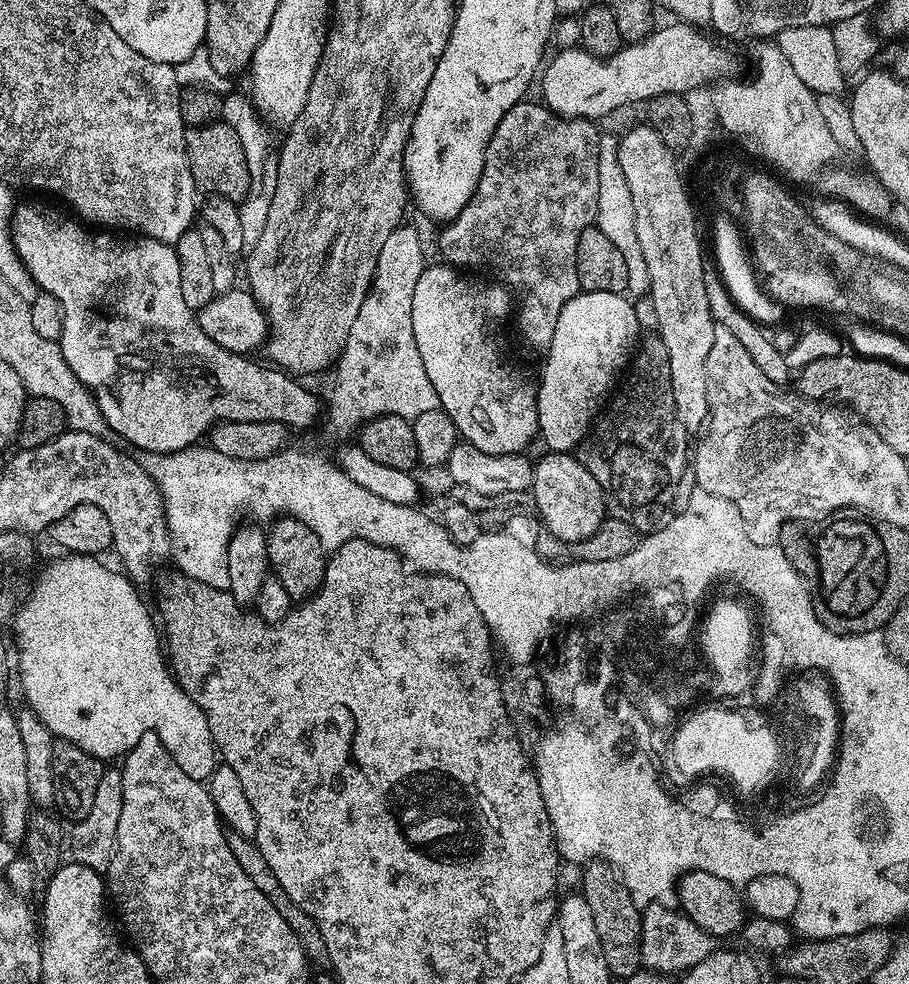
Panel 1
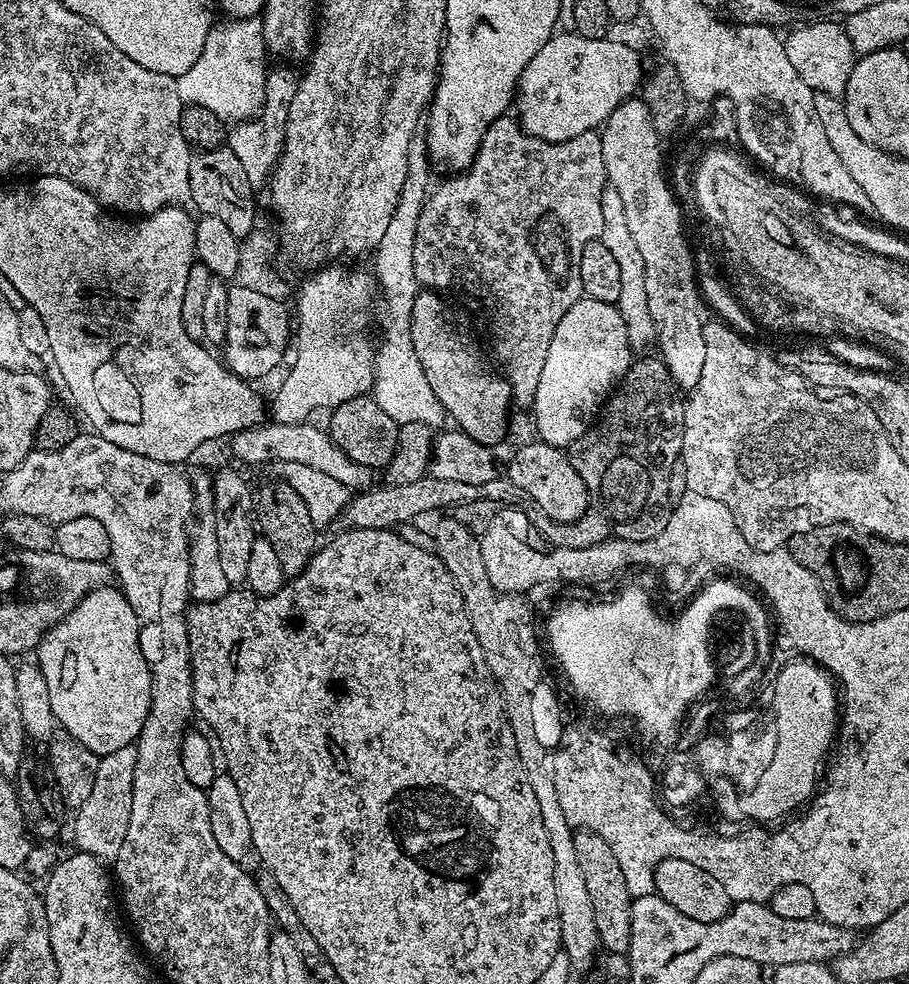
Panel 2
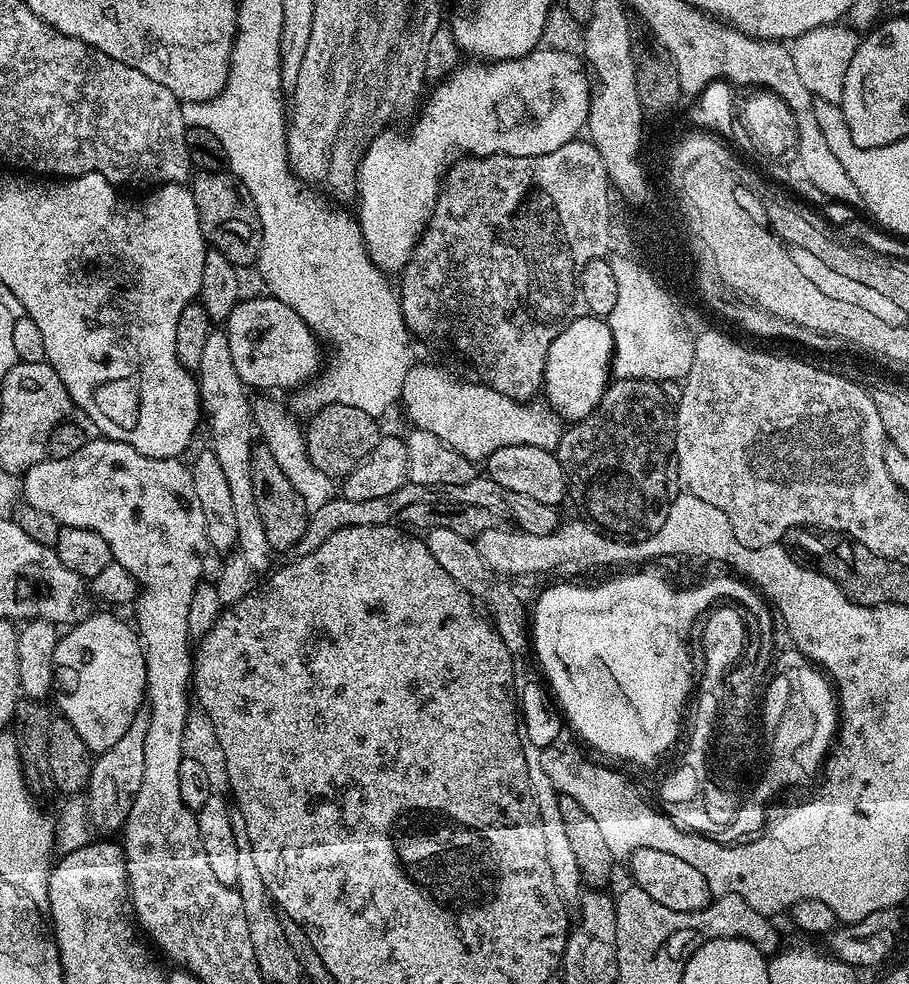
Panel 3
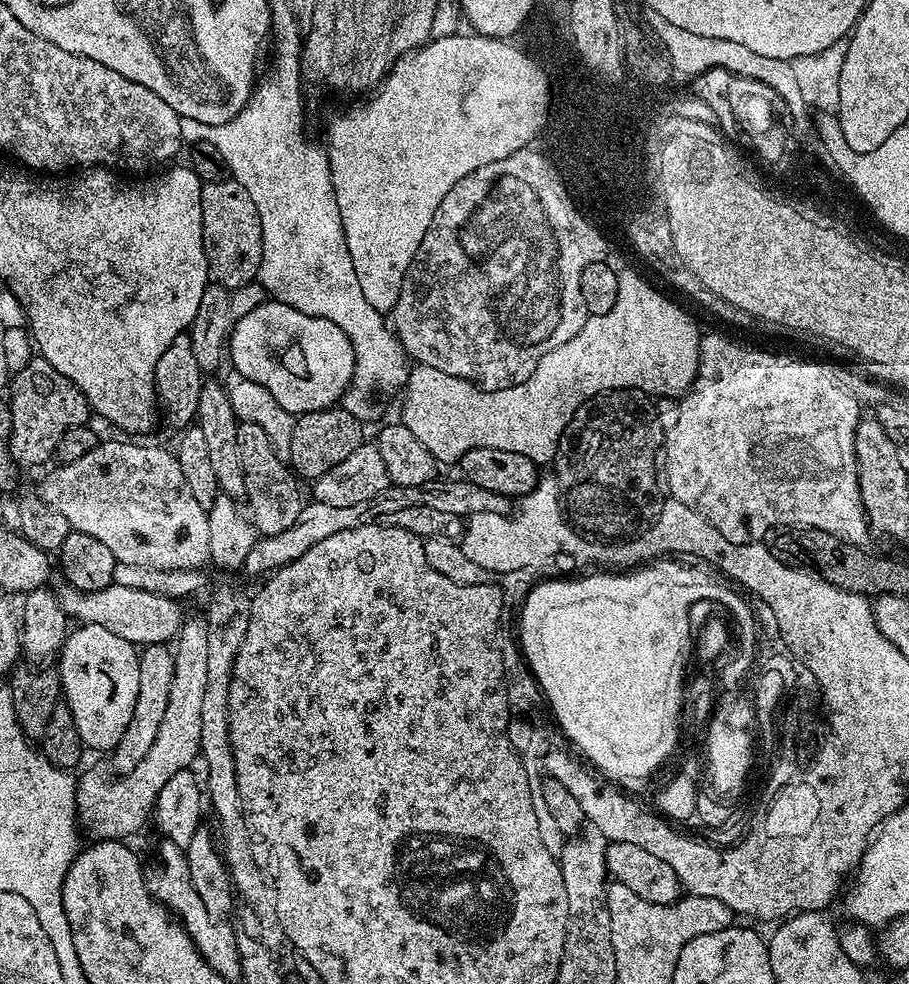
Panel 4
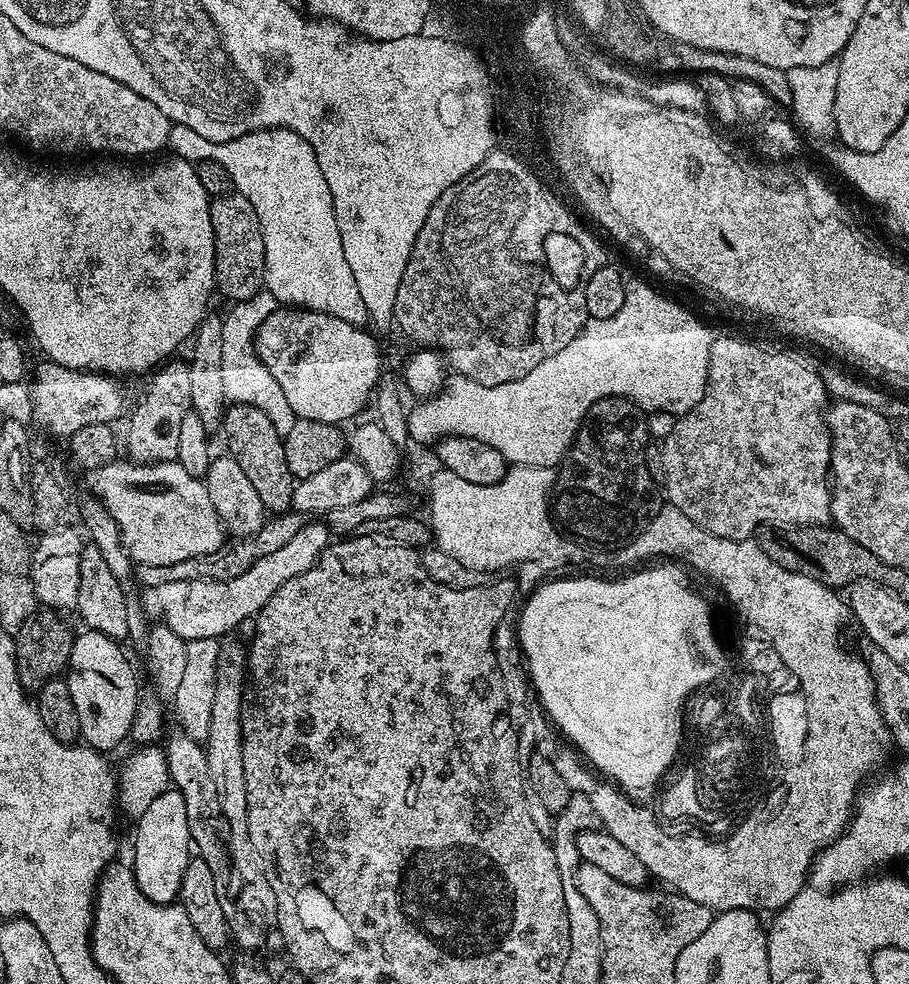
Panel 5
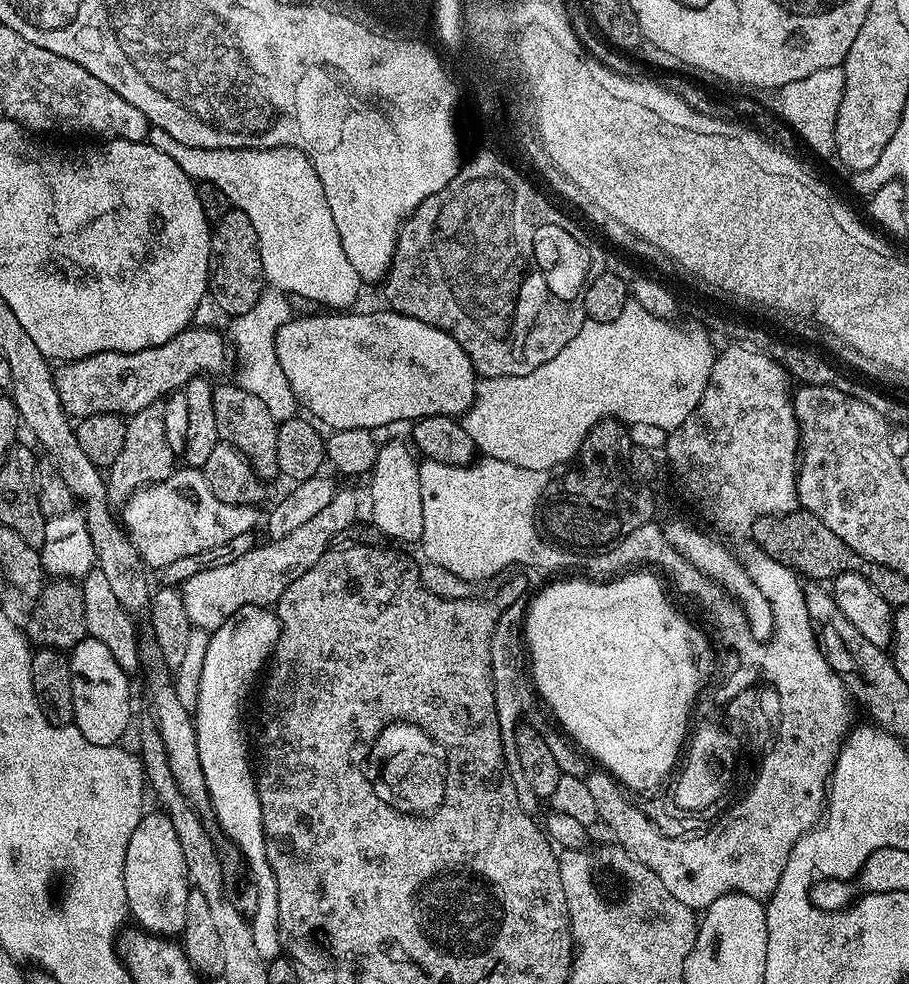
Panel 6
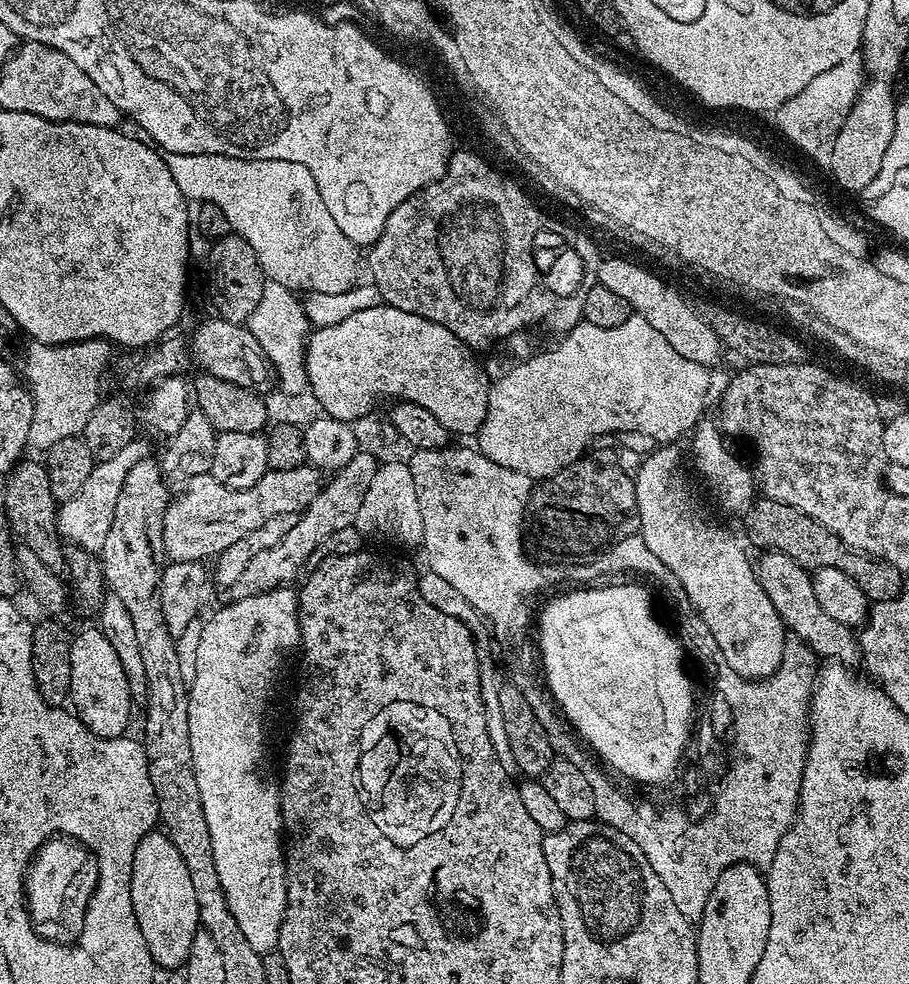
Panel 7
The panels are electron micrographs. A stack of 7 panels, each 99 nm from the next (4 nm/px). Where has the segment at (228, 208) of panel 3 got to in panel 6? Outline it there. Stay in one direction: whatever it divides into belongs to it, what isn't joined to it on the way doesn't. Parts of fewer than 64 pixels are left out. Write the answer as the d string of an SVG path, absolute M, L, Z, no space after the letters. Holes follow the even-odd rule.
M231 210L220 221L214 224L212 230L212 258L208 261L208 290L210 300L213 300L228 318L246 314L254 302L258 302L261 292L265 291L266 281L262 270L262 254L258 250L258 234L254 234L254 226L250 218L239 210Z

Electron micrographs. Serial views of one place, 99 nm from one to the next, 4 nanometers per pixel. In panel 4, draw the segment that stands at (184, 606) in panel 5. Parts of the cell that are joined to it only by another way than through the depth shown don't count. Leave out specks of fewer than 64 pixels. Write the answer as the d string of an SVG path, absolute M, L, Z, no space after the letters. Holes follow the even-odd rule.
M112 583L106 590L78 590L71 586L59 589L60 604L64 612L73 621L81 625L93 624L110 630L110 634L118 634L118 638L126 638L126 642L143 646L146 644L168 644L175 641L180 634L180 626L185 623L186 615L179 608L175 599L162 594L149 594L146 590L130 590L127 586Z

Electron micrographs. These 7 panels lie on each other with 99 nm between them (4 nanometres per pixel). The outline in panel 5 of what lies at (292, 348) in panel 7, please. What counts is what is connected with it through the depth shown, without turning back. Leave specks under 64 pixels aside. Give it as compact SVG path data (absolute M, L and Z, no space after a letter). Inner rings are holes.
M266 290L254 293L250 298L235 301L232 308L222 319L222 394L228 404L245 404L262 410L270 422L274 422L274 430L280 436L290 434L290 426L298 418L294 410L290 410L290 402L286 402L286 393L278 386L274 374L262 366L256 353L256 331L270 314L277 310L278 302L274 294Z

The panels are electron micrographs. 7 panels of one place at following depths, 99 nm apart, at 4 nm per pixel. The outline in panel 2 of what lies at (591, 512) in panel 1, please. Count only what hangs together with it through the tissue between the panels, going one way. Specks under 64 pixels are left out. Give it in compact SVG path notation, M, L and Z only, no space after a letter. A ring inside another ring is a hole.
M543 442L535 443L524 444L513 454L512 461L508 464L508 472L506 472L507 479L512 480L514 486L522 486L522 490L526 490L526 494L530 494L530 498L534 498L534 502L538 502L540 509L551 520L556 522L574 522L582 518L590 510L590 497L586 490L586 482L582 482L578 470L574 470L574 466L569 462L565 449L555 448Z

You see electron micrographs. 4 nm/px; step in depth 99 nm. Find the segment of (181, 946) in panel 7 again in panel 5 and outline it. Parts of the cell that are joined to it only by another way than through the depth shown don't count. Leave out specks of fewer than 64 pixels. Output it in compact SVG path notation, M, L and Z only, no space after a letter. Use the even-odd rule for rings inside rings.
M177 790L165 791L150 806L150 810L146 810L146 814L142 814L140 820L135 821L136 837L132 840L132 860L130 859L130 867L134 878L138 882L138 890L142 890L142 894L146 894L146 898L150 898L150 902L155 904L171 904L180 895L180 887L182 886L182 874L186 874L186 866L190 859L190 849L193 842L190 836L190 830L187 828L186 805L182 794Z

